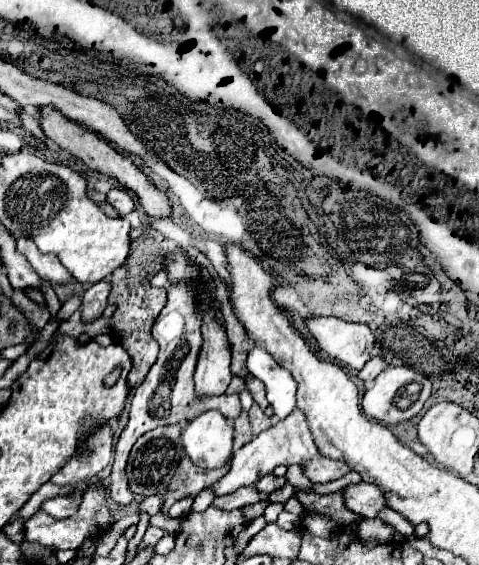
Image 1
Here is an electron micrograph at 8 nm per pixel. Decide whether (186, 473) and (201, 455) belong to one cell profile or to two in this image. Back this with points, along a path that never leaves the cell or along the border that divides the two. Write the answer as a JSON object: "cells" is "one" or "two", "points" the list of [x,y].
{"cells":"two","points":[[184,453],[187,454],[187,456],[192,460],[192,463],[194,465],[197,465],[202,469],[221,469],[222,467],[229,466]]}

